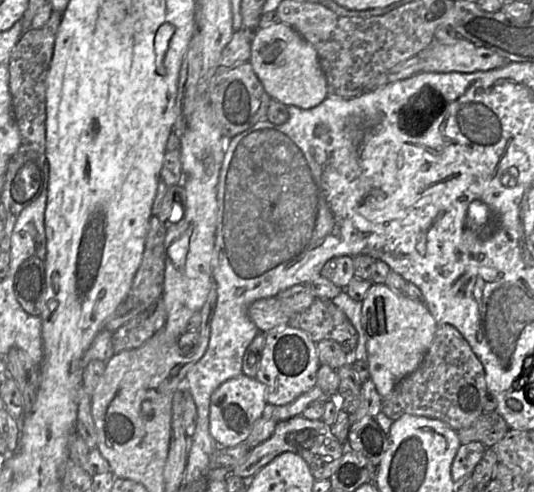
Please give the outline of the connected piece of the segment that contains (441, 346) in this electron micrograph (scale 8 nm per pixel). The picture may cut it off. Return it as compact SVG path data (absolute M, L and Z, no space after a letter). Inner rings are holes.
M439 324L433 341L419 367L401 379L392 392L382 399L381 411L392 421L404 415L437 419L455 431L470 427L483 412L487 387L484 368L461 333L450 324Z

